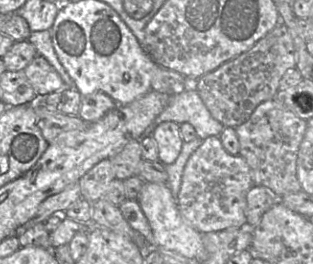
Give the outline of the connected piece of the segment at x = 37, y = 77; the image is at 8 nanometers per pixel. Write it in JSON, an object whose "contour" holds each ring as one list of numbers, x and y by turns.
{"contour":[[41,55,35,56,23,72,37,95,67,88,55,68]]}

